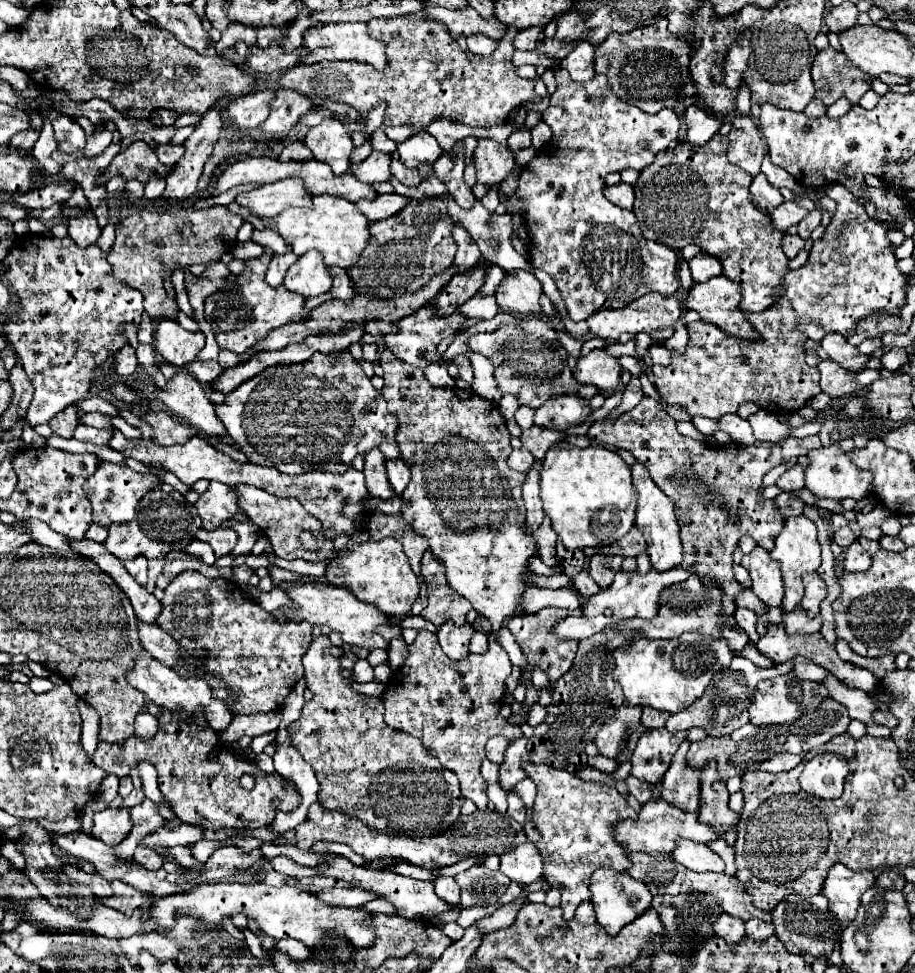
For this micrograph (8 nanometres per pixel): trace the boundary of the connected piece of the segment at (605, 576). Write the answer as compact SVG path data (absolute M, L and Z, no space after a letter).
M595 554L591 556L591 562L589 562L589 574L601 588L607 588L613 582L613 576L621 570L621 562L623 562L621 556Z

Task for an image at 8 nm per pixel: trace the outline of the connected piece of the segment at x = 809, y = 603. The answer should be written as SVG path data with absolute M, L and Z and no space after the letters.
M817 572L803 576L803 584L805 584L805 596L801 600L801 608L807 612L807 616L817 616L819 604L827 596L827 586Z

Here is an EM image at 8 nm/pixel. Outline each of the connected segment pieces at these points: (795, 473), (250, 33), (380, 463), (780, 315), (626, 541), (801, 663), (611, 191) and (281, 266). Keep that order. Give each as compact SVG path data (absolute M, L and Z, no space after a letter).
M795 464L791 470L787 470L779 480L777 486L785 492L793 492L793 490L803 490L805 482L803 482L803 468L799 464Z
M235 22L235 26L229 26L227 32L223 32L221 40L217 42L217 52L225 52L229 48L233 48L235 42L247 42L249 46L255 42L255 34L257 30L251 26L239 26Z
M369 450L365 454L365 484L369 494L381 498L381 500L389 500L395 492L389 486L387 474L385 474L385 456L381 450Z
M777 302L771 308L759 314L747 314L753 328L761 334L761 340L741 340L729 334L723 334L717 326L709 322L693 322L687 326L689 330L689 346L683 354L673 352L671 366L653 366L655 386L671 404L681 404L687 408L691 416L705 416L705 418L721 418L725 414L733 414L741 402L755 402L765 410L775 412L777 416L789 416L805 406L813 396L821 392L819 388L819 370L805 364L805 340L807 336L795 330L795 310L791 310L791 302Z
M633 526L633 528L629 530L629 534L625 534L625 538L621 538L621 540L617 542L617 546L619 546L619 554L621 554L623 558L637 558L637 556L645 550L645 538L643 538L643 534Z
M797 656L795 658L795 670L791 672L795 674L797 678L803 678L803 680L813 680L813 682L823 682L827 678L827 670L817 666L815 662L811 662L809 658L803 658L803 656Z
M615 184L615 186L607 186L605 188L605 198L621 208L627 208L631 210L633 208L633 200L635 200L635 192L633 192L633 186L629 184Z
M291 250L285 252L285 254L281 254L281 256L275 256L275 258L271 260L269 270L267 270L267 276L265 276L267 284L269 284L269 286L279 286L279 284L283 284L283 278L285 278L289 266L293 266L297 260L299 260L299 256L295 256Z

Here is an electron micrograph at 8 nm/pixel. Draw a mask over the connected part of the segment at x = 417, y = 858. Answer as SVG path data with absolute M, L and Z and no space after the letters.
M319 802L311 804L307 813L307 820L297 826L297 838L299 848L309 850L315 842L339 842L351 846L357 854L365 856L367 860L377 858L401 858L413 866L421 868L437 868L437 866L451 866L457 864L469 856L483 856L483 854L503 854L505 850L519 846L527 842L527 836L519 822L513 818L507 818L507 814L499 814L493 810L473 812L469 816L461 816L455 826L449 830L429 836L429 838L417 838L417 836L405 836L401 832L383 832L375 830L369 824L363 824L361 820L351 818L345 812L333 812L323 808Z

